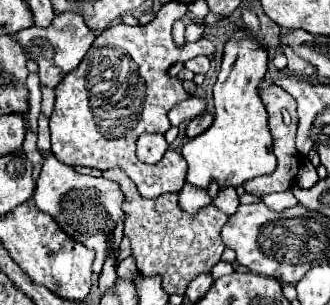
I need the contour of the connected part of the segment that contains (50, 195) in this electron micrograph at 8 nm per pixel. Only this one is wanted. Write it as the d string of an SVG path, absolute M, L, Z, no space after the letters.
M40 115L38 119L38 149L46 153L42 155L44 163L32 197L34 205L36 209L48 213L68 237L72 237L74 241L82 243L84 247L96 253L92 271L94 275L100 275L108 251L108 239L114 233L116 221L124 221L124 209L122 209L124 195L114 181L108 181L104 177L80 175L62 161L56 161L56 157L50 151L50 131L48 131L48 119L44 115Z

